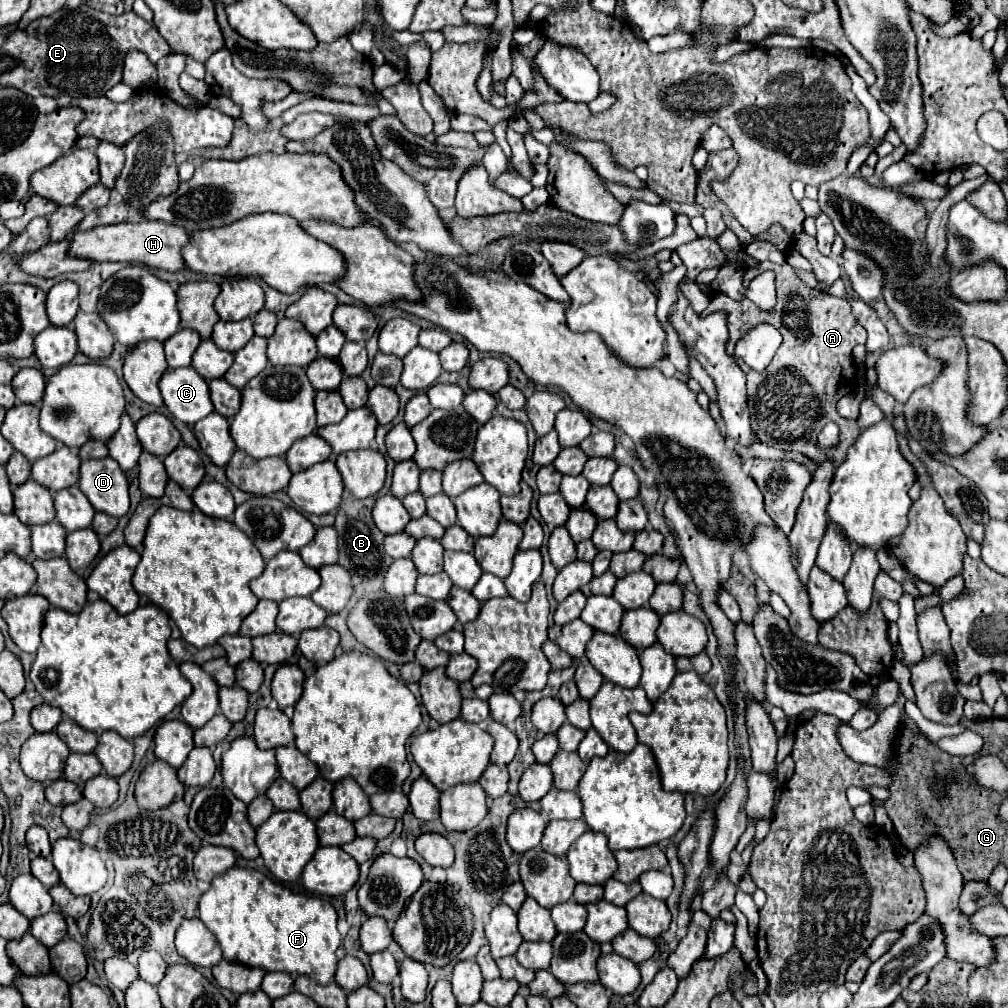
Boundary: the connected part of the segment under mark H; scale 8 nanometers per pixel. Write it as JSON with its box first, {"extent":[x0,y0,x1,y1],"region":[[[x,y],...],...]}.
{"extent":[70,219,188,273],"region":[[[142,219],[140,223],[116,223],[94,227],[92,231],[76,231],[70,241],[70,251],[76,257],[88,257],[92,261],[122,261],[122,263],[138,263],[150,269],[164,269],[170,273],[178,273],[186,269],[184,259],[180,257],[180,249],[188,243],[188,231],[176,225]]]}

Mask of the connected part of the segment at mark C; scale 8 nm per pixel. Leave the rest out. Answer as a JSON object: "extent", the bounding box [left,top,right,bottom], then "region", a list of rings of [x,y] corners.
{"extent":[160,367,214,427],"region":[[[192,367],[166,369],[160,379],[160,391],[174,419],[190,427],[214,409],[208,395],[208,383]]]}

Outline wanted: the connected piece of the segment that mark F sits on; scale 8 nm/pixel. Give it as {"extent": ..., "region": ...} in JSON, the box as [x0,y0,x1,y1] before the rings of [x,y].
{"extent":[200,867,340,985],"region":[[[232,867],[218,875],[200,899],[200,921],[218,939],[224,959],[264,971],[298,973],[326,985],[336,973],[340,933],[332,903],[306,893],[294,893],[282,883],[248,867]]]}

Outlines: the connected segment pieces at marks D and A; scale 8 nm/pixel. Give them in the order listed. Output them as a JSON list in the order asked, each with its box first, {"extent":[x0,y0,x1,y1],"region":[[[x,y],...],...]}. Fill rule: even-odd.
[{"extent":[78,457,130,517],"region":[[[112,457],[82,461],[78,487],[100,513],[122,517],[130,507],[128,479]]]},{"extent":[702,261,866,463],"region":[[[762,261],[754,269],[744,269],[744,285],[756,277],[760,271],[772,269],[776,271],[776,291],[778,291],[778,305],[770,311],[760,311],[750,299],[734,301],[728,295],[716,291],[710,297],[710,305],[702,311],[702,317],[714,311],[728,311],[728,329],[730,339],[726,351],[732,355],[734,345],[748,329],[756,327],[758,323],[770,323],[782,333],[782,345],[778,347],[774,361],[766,367],[766,371],[746,371],[746,365],[738,359],[738,365],[748,377],[748,409],[750,409],[750,423],[756,437],[772,447],[778,449],[796,449],[822,463],[832,459],[834,463],[842,463],[846,457],[848,447],[860,435],[858,423],[854,419],[844,419],[836,411],[838,399],[852,393],[856,389],[858,371],[852,361],[852,349],[858,343],[866,341],[866,329],[856,321],[850,311],[850,305],[842,297],[822,295],[816,289],[810,289],[802,283],[788,263],[778,265],[772,261]],[[792,393],[792,395],[788,395]],[[828,421],[836,421],[840,425],[840,433],[844,439],[838,441],[836,453],[824,455],[818,447],[818,433]]]}]

